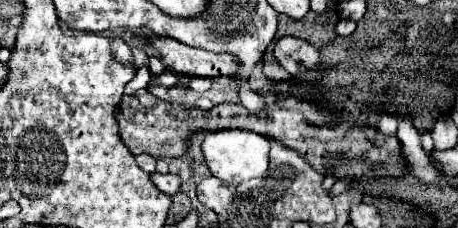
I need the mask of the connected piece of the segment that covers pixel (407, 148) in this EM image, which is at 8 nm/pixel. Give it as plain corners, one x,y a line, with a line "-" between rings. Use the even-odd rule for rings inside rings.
400,121
398,139
402,141
402,151
406,161
411,165
412,173
424,181
433,181
438,172
430,165
430,157
420,143
420,135
412,121

